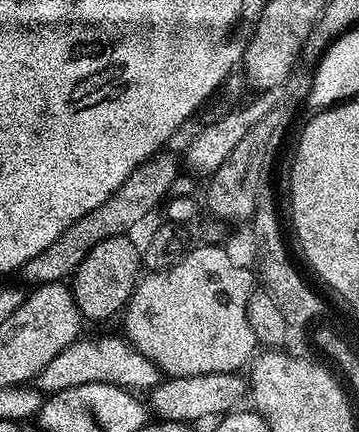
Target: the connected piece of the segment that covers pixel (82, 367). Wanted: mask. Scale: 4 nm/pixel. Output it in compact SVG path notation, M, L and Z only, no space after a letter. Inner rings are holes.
M122 335L99 336L96 340L80 338L70 344L49 366L40 370L37 377L37 388L40 393L50 394L69 390L69 386L85 386L86 384L117 384L128 390L151 390L158 385L161 373L155 364L138 352Z

